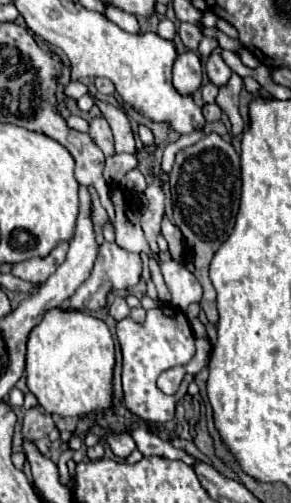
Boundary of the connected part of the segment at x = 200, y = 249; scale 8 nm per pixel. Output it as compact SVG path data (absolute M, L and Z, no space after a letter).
M209 133L195 145L177 153L175 165L171 169L173 221L185 237L183 261L185 267L199 279L203 287L203 299L199 303L211 323L217 323L217 303L215 289L209 281L207 269L219 245L233 231L235 215L239 209L239 193L241 193L239 153L233 149L231 143L221 139L217 133Z

